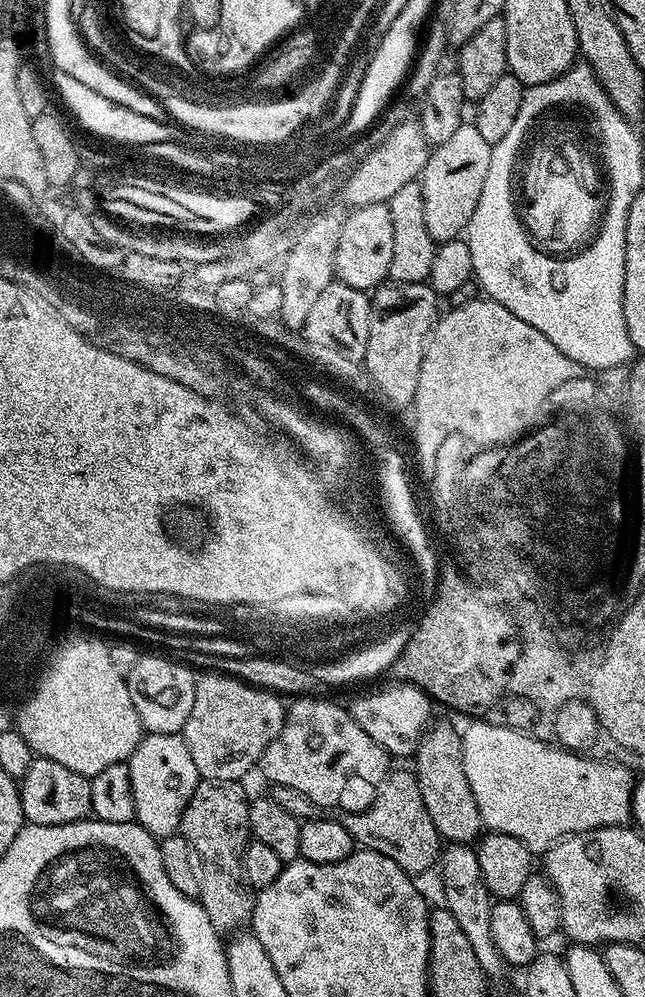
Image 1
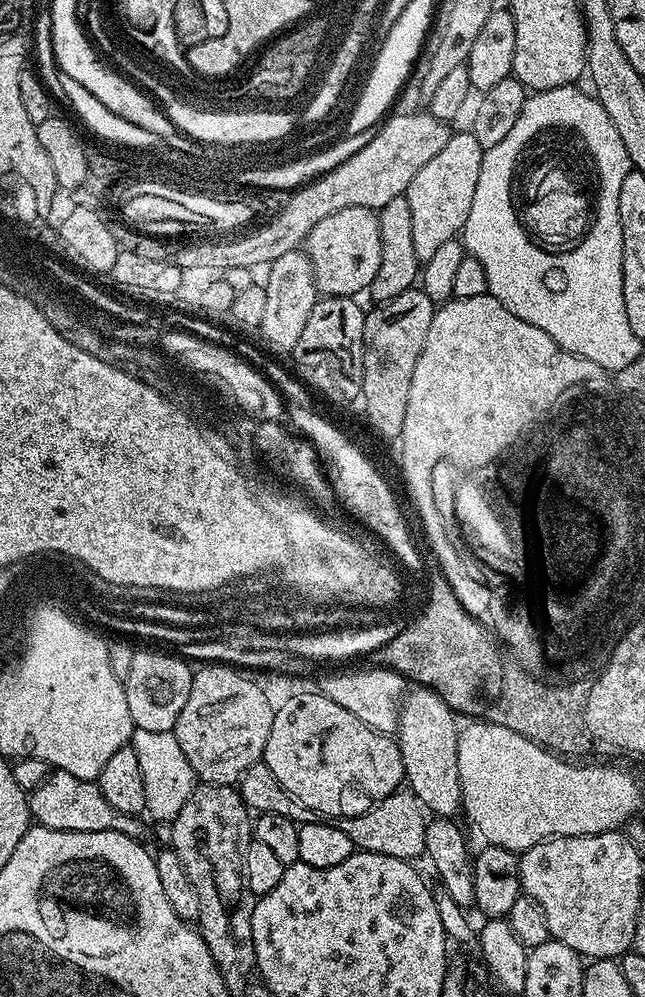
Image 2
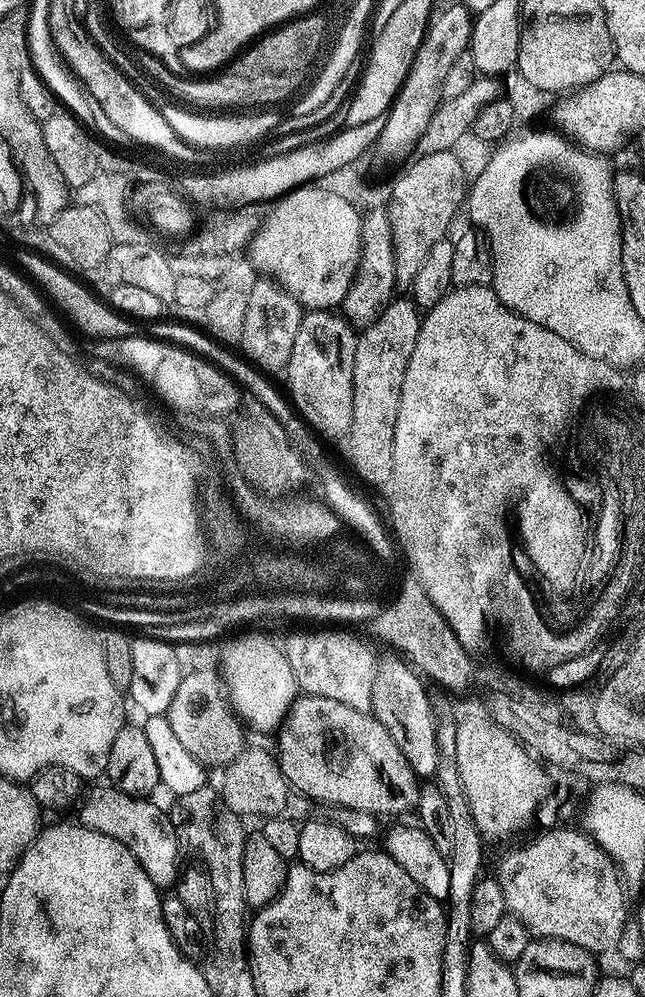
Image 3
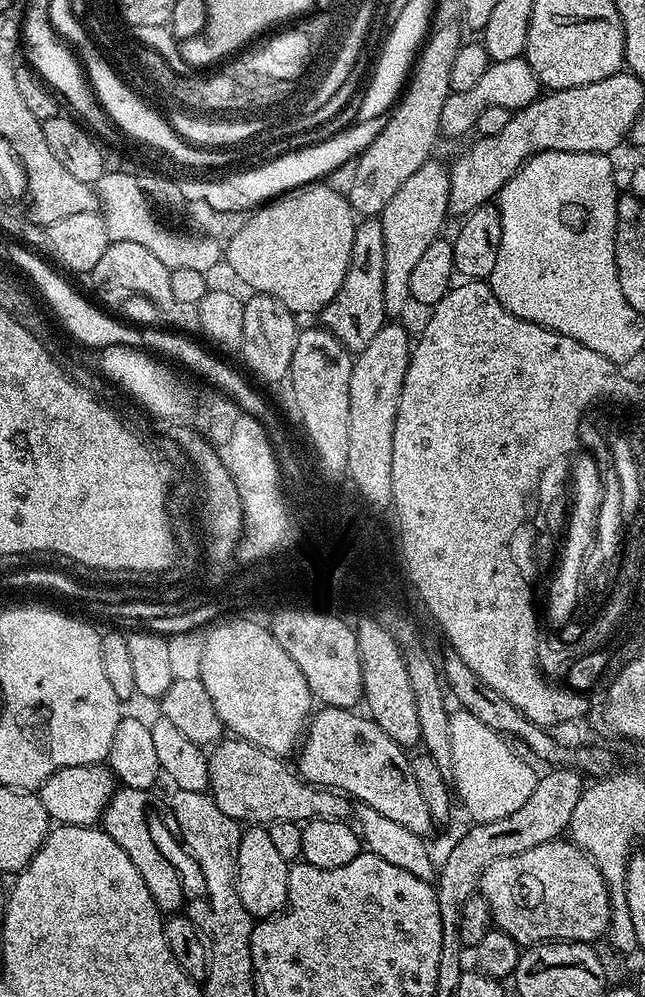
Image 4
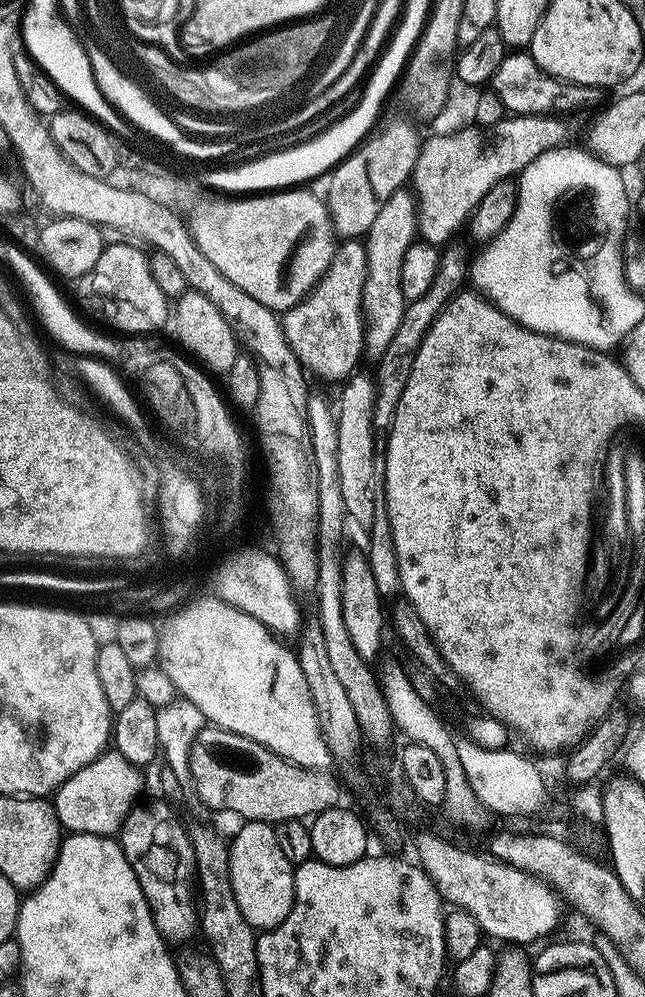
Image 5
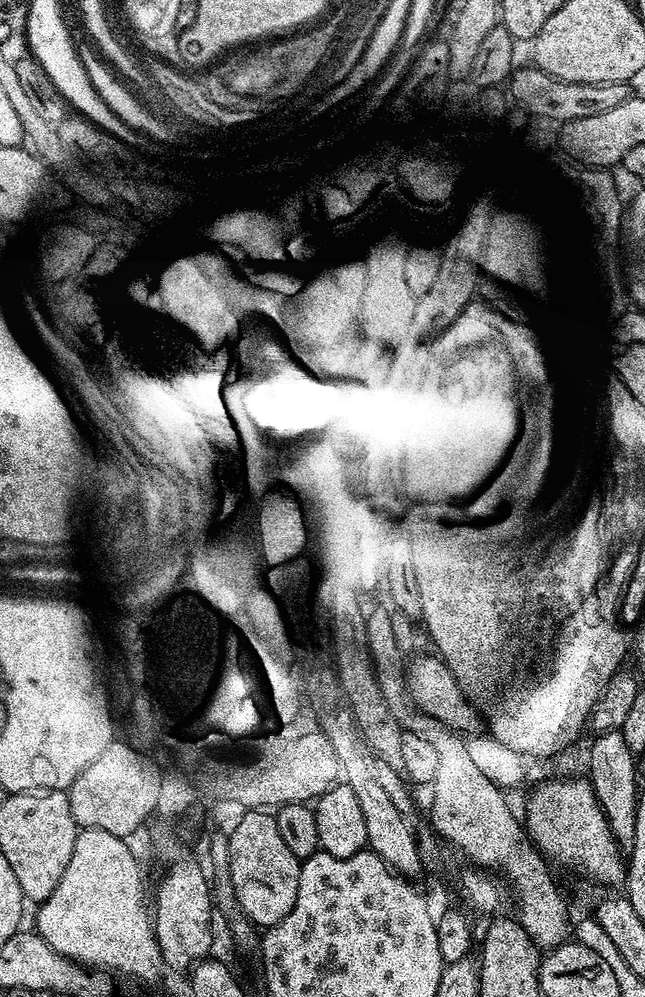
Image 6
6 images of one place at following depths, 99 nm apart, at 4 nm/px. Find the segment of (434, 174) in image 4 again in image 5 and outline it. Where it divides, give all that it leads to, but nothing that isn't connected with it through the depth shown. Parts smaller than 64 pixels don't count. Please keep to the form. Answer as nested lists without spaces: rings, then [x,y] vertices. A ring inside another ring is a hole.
[[[407,187],[400,188],[386,198],[386,206],[382,206],[378,218],[374,218],[374,226],[370,226],[363,241],[368,262],[363,294],[364,346],[367,355],[372,355],[372,358],[379,358],[384,353],[404,321],[406,301],[402,294],[402,258],[406,258],[406,250],[410,250],[410,246],[418,240],[417,209],[415,195]]]

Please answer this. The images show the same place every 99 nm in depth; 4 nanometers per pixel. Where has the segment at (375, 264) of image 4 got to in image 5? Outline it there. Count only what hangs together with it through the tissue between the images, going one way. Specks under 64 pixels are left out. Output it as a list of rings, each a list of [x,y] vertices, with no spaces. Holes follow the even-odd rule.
[[[356,238],[345,239],[337,247],[324,279],[316,285],[301,304],[296,304],[289,312],[283,313],[284,336],[305,369],[310,372],[312,370],[328,380],[337,380],[337,382],[347,380],[349,376],[357,371],[356,363],[359,362],[360,355],[363,357],[366,352],[364,346],[363,294],[367,273],[368,262],[363,243]]]

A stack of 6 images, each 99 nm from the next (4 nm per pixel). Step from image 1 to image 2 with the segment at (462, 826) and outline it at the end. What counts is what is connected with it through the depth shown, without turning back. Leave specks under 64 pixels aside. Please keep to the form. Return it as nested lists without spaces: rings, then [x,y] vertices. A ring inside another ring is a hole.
[[[413,687],[400,705],[398,743],[407,787],[433,817],[455,817],[462,808],[462,786],[458,778],[458,716],[429,688]]]

